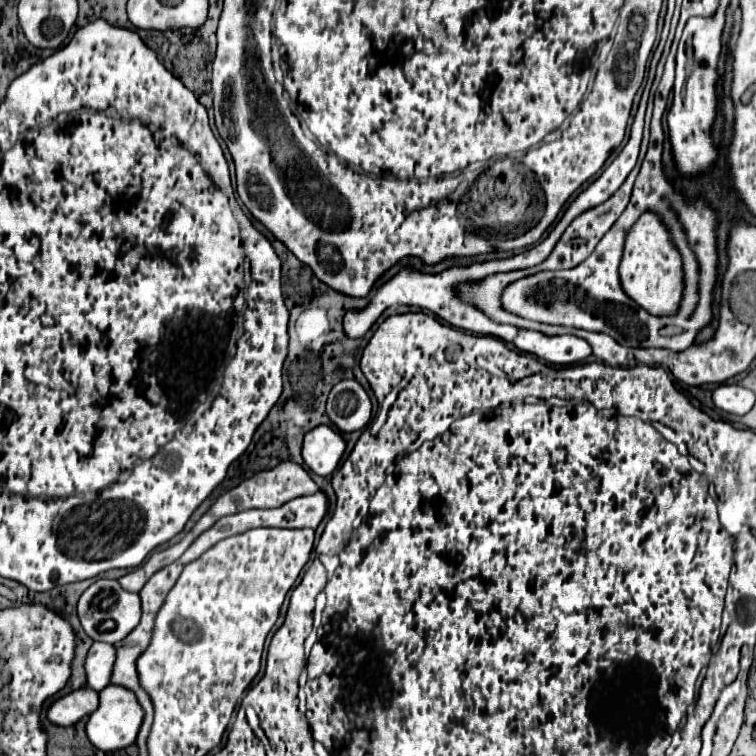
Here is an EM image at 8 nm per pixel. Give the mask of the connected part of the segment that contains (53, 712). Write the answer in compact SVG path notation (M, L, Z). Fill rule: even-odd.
M81 687L77 691L67 693L65 697L53 701L51 707L47 709L47 721L53 725L63 725L63 727L73 725L81 717L95 711L97 705L99 705L97 691L93 691L91 687Z

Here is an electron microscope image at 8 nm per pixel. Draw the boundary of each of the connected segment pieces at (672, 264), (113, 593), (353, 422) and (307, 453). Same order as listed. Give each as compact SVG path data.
M643 213L625 239L625 251L619 267L623 291L653 315L671 315L677 311L683 289L681 257L671 243L665 225L653 213Z
M97 579L79 597L77 615L79 615L81 627L85 629L85 633L93 641L117 643L123 637L127 637L129 631L139 623L139 619L141 619L141 599L139 599L137 593L129 593L129 591L121 589L121 585L117 581Z
M339 381L329 393L327 415L339 431L359 431L371 419L371 401L357 381Z
M319 425L305 433L303 461L317 475L331 475L345 451L343 437L329 425Z

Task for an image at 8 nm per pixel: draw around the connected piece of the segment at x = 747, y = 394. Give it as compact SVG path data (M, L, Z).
M719 385L713 391L713 403L727 413L745 415L753 407L755 395L741 385Z

